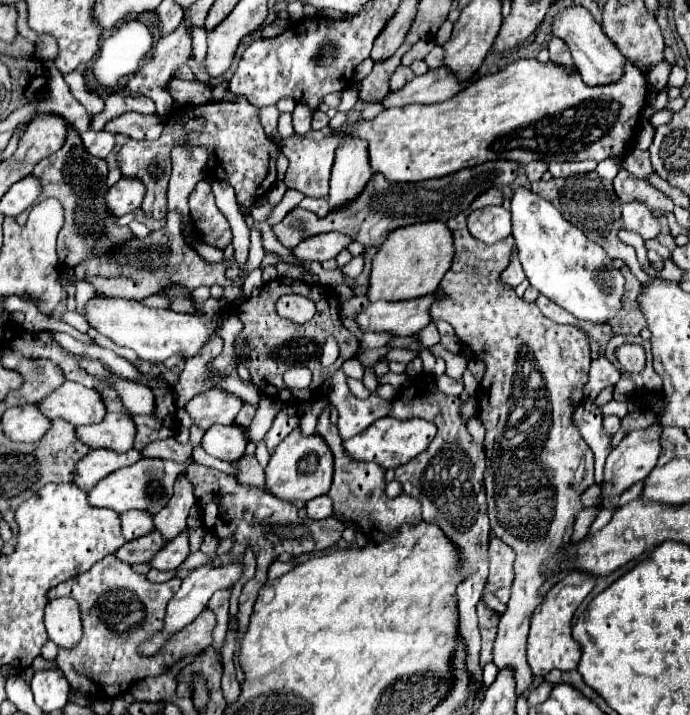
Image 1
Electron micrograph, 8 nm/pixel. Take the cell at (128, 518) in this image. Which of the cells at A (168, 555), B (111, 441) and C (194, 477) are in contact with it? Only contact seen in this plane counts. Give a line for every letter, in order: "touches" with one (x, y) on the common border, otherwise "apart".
A: apart
B: apart
C: apart

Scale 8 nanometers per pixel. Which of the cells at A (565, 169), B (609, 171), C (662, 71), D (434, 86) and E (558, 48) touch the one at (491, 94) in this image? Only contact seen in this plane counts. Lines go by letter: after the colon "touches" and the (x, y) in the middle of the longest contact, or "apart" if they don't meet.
A: touches (574, 160)
B: touches (610, 156)
C: touches (646, 81)
D: touches (428, 103)
E: touches (563, 67)

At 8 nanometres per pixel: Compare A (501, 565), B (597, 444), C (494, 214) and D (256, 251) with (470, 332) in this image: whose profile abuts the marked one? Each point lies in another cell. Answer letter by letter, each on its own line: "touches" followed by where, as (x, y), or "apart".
A: touches (514, 555)
B: touches (584, 440)
C: touches (479, 239)
D: apart

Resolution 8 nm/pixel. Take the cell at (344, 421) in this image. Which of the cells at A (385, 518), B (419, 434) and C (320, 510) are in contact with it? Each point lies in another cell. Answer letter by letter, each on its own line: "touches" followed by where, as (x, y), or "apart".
A: touches (338, 431)
B: touches (366, 428)
C: apart

